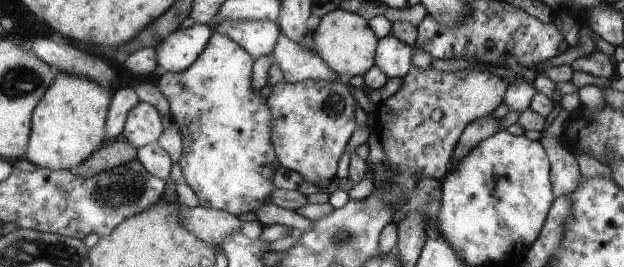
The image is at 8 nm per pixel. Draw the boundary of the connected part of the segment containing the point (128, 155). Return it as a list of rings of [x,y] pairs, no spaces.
[[[115,138],[101,144],[85,162],[81,162],[79,166],[71,166],[68,172],[81,178],[89,178],[101,171],[135,160],[135,151],[123,138]]]

